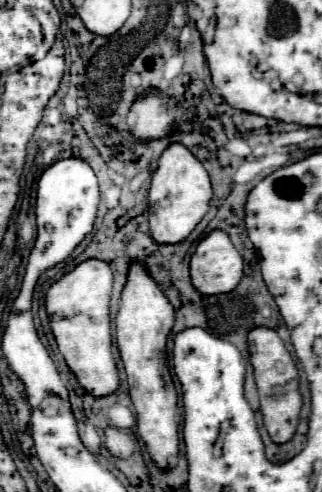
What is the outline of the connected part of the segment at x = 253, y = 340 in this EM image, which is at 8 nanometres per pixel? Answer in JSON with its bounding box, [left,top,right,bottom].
[248,328,302,444]

